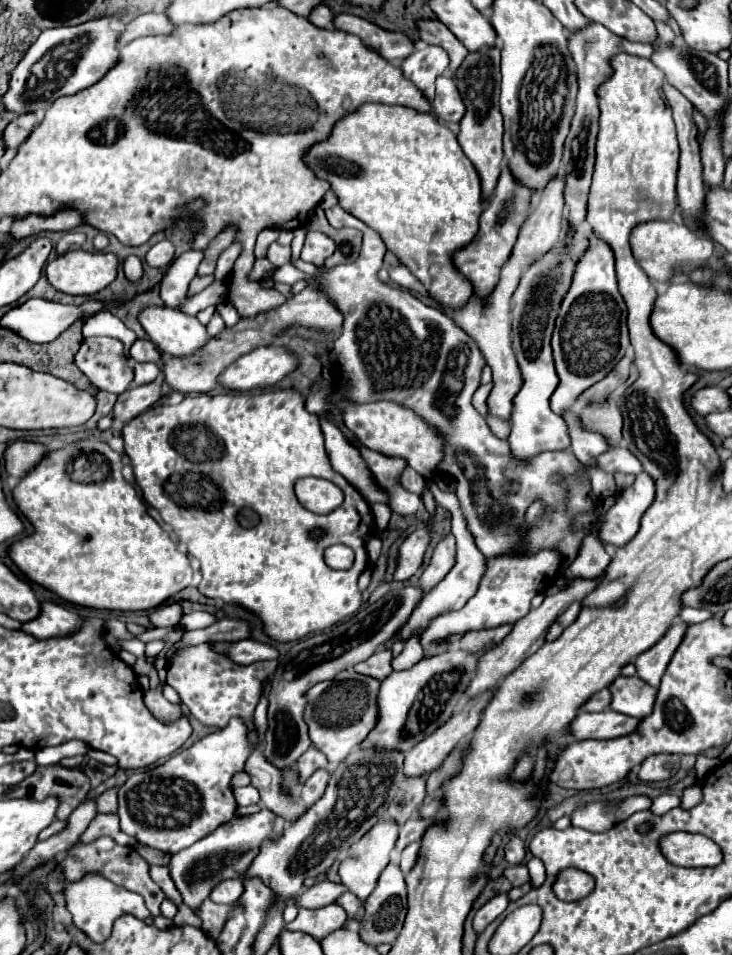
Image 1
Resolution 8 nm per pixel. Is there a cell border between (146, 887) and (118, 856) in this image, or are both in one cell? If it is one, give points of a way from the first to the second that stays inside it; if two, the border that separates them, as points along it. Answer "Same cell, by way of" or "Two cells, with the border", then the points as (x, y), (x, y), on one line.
Same cell, by way of (133, 872)

